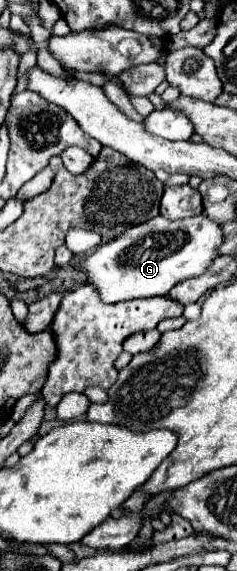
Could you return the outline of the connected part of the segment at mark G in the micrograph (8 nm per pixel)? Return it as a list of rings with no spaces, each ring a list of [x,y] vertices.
[[[206,214],[184,220],[168,220],[164,216],[156,216],[124,230],[110,242],[102,242],[76,266],[86,274],[84,284],[94,286],[102,302],[116,304],[136,298],[166,296],[178,282],[204,274],[204,270],[218,256],[216,250],[220,244],[220,224],[212,222]]]

